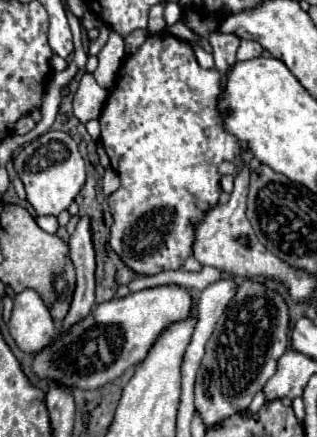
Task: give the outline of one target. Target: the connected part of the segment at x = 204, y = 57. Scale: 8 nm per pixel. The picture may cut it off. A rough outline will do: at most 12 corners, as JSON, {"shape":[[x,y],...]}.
{"shape":[[198,43],[192,45],[194,57],[204,69],[214,67],[214,59]]}

